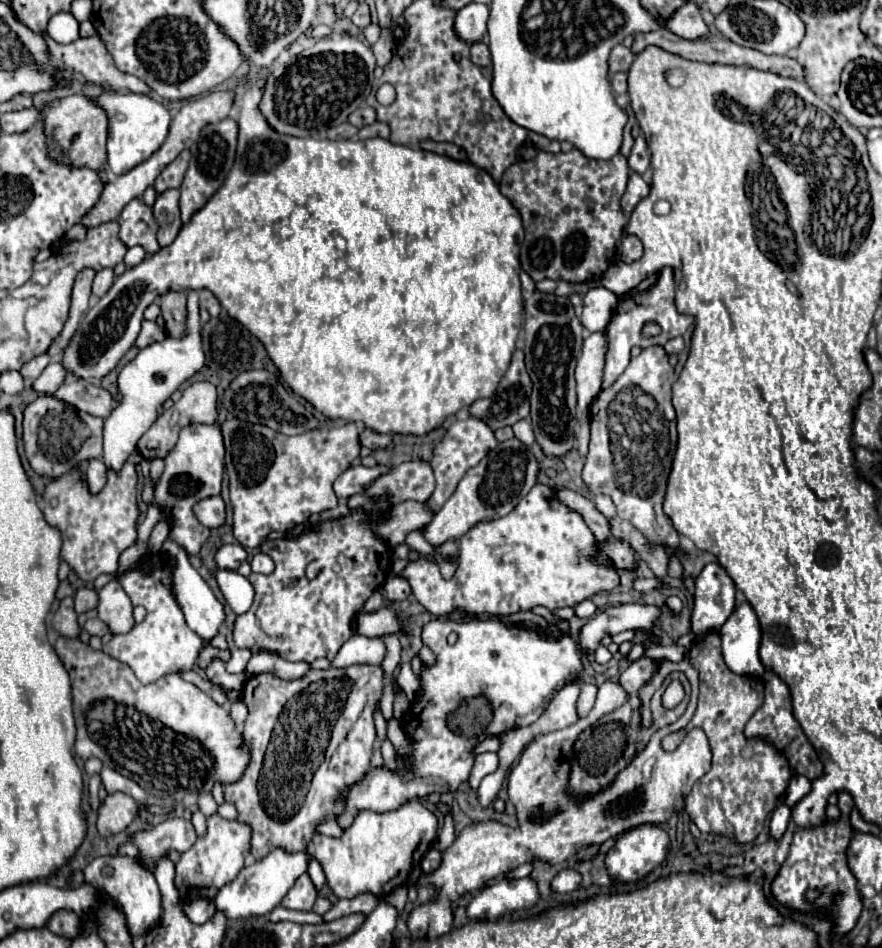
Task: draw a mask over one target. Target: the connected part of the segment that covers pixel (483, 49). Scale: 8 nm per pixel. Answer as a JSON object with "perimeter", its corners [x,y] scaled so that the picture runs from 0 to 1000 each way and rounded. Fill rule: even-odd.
{"perimeter":[[[549,44],[533,46],[533,63],[542,70],[556,70],[556,53]]]}

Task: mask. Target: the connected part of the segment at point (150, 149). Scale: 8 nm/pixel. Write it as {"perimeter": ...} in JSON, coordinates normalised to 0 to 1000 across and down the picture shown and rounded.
{"perimeter":[[[118,93],[111,101],[107,101],[107,108],[122,122],[122,175],[132,186],[150,179],[186,152],[193,137],[195,120],[184,108],[172,103],[170,99],[129,97],[125,93]]]}

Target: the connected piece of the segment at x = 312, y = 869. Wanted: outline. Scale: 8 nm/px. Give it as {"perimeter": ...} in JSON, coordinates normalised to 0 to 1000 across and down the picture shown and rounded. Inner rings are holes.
{"perimeter":[[[351,895],[347,897],[349,901],[351,901],[351,911],[349,911],[349,922],[351,922],[351,926],[354,926],[354,930],[356,930],[356,935],[363,939],[365,935],[367,935],[367,920],[365,920],[365,916],[363,916],[363,911],[361,911],[361,907],[354,903],[354,899],[351,899]]]}

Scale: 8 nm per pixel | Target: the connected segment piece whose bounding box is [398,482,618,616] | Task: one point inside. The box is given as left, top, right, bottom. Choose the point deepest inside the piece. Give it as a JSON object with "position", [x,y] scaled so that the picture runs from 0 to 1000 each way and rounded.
{"position":[611,585]}

